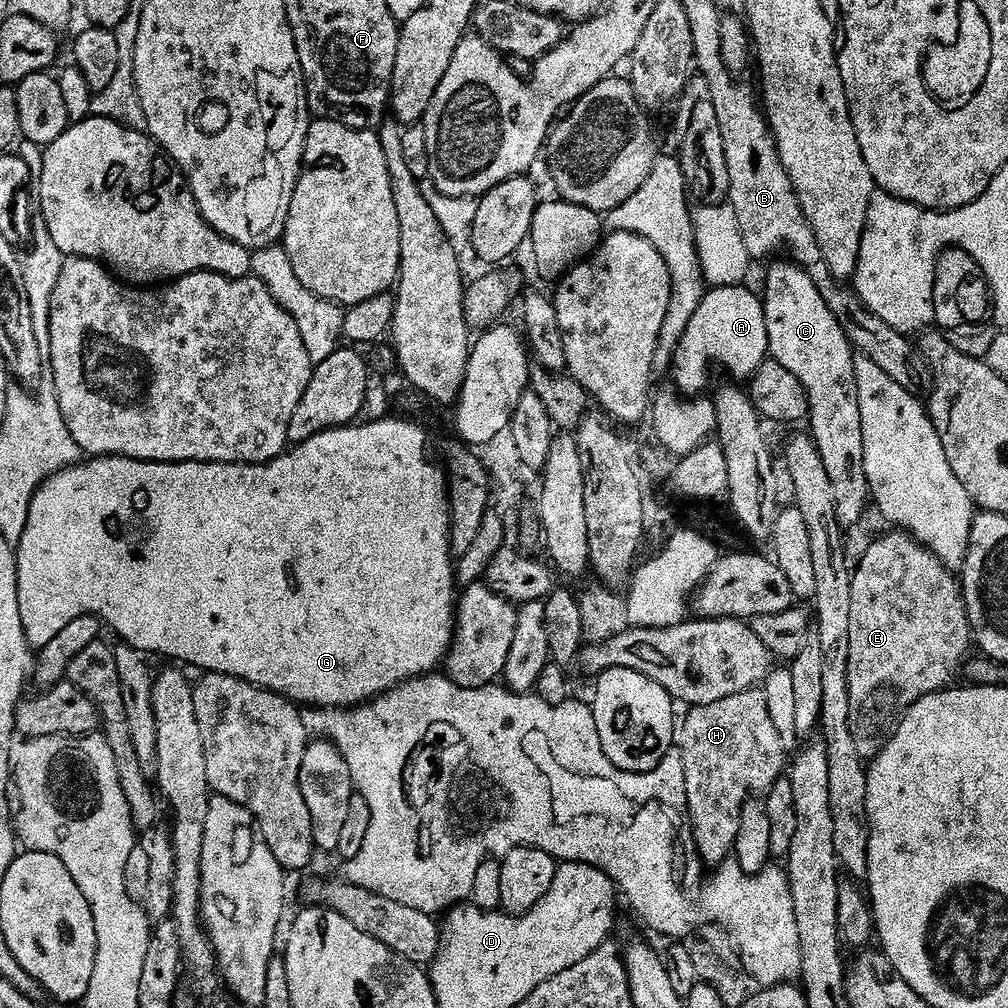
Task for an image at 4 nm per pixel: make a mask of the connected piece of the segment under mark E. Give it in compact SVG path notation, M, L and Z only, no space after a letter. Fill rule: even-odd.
M892 530L889 536L876 540L864 552L860 565L855 565L852 574L852 589L850 590L850 670L848 681L850 682L850 730L854 734L854 746L858 748L858 754L865 762L871 761L884 749L889 736L896 730L903 715L908 709L914 707L919 700L926 698L935 692L943 692L953 683L956 675L961 675L966 661L974 648L972 627L968 621L968 611L964 605L964 594L957 577L949 572L946 565L936 557L930 549L925 548L913 536L903 530Z

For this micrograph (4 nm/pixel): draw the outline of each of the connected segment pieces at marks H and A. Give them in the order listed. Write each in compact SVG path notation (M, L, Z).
M760 686L730 694L730 698L722 698L722 702L710 702L710 706L689 707L687 712L688 717L685 720L683 717L682 727L678 732L678 747L686 766L686 794L692 837L701 861L708 866L719 866L733 855L744 804L757 794L767 794L776 780L785 775L786 742L780 737L778 726L774 726L770 718L768 694Z
M731 284L721 288L712 286L705 291L698 310L694 310L694 318L690 318L690 326L686 326L686 334L682 334L682 342L678 342L678 350L672 359L670 378L678 384L676 388L679 393L692 398L697 394L707 393L704 391L707 390L708 379L712 376L712 360L717 360L733 376L729 376L733 381L744 382L756 375L769 356L763 299L757 293L755 296L744 284Z

